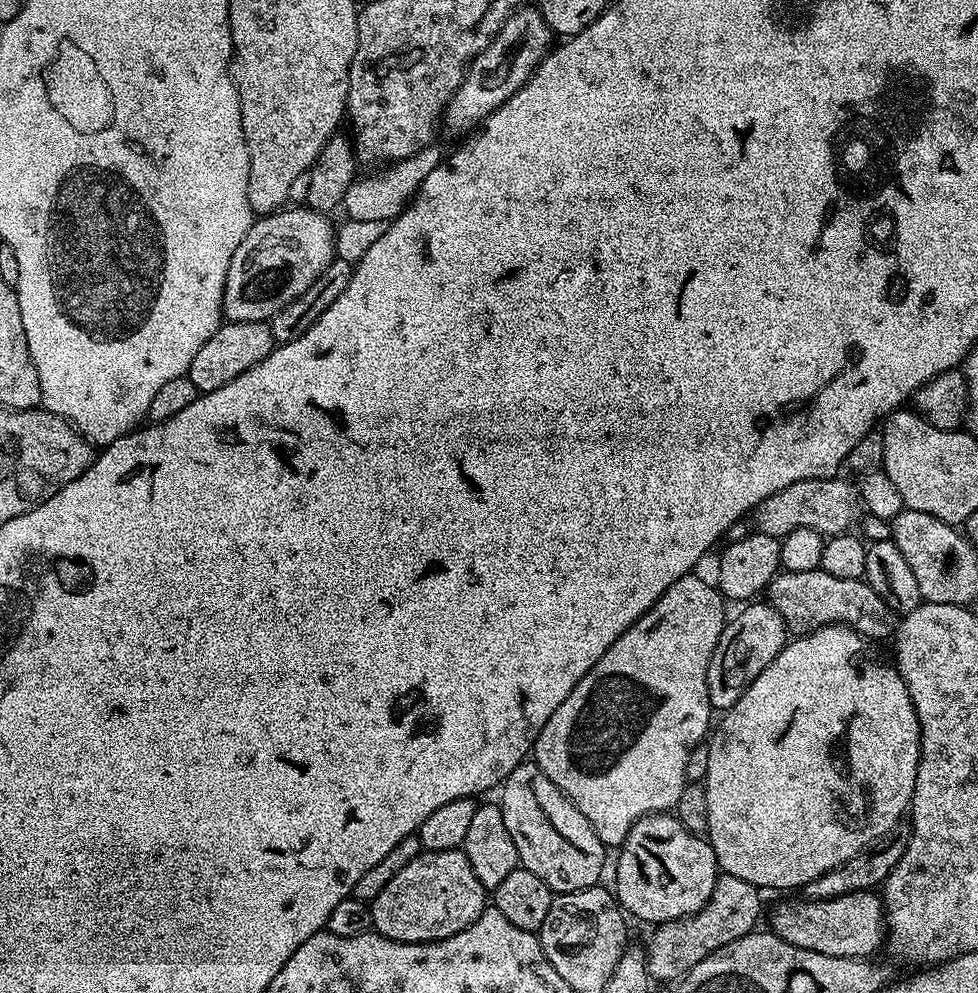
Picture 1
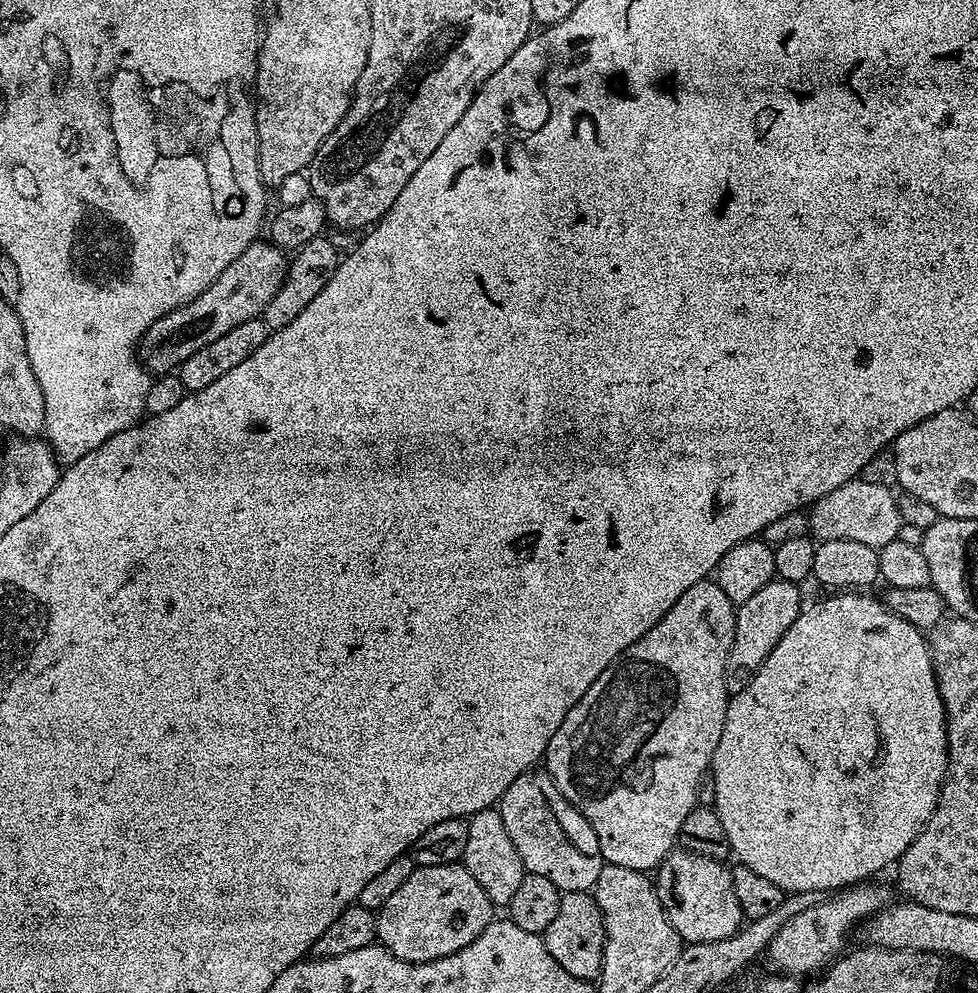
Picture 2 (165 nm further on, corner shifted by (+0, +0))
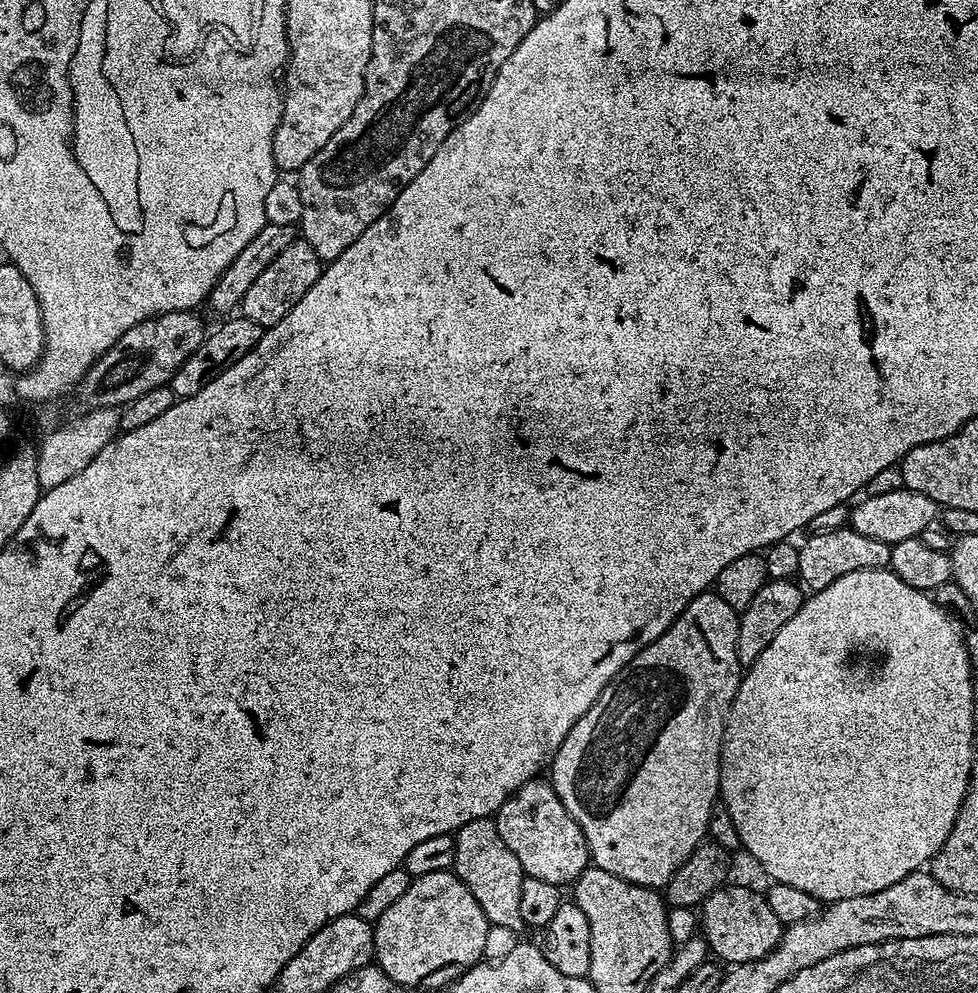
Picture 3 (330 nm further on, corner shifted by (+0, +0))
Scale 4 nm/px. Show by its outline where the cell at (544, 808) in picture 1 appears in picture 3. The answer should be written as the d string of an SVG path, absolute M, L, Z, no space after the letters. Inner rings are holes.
M537 778L522 785L496 811L494 819L498 826L498 834L502 834L502 842L506 842L506 846L510 846L514 858L518 858L518 862L522 862L522 870L525 876L542 878L542 882L565 886L564 884L571 885L575 882L590 866L586 838L582 834L578 822L574 822L574 818L570 818L566 806L562 806L558 794L553 790L551 783L547 779Z

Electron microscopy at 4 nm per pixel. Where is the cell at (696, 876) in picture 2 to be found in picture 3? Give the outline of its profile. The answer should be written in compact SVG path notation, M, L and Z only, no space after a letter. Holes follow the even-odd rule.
M740 884L733 888L717 888L711 892L699 912L700 924L704 927L702 935L708 943L709 953L728 966L754 962L773 952L785 929L785 925L774 915L774 910L770 910L767 895L763 891L755 892L752 888L743 888Z

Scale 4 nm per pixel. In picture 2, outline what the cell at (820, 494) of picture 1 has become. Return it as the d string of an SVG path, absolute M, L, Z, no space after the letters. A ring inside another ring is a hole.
M859 478L838 486L838 490L830 490L830 494L818 498L807 513L811 535L817 541L863 542L879 550L901 535L900 506L897 493L894 493L892 488L877 486Z

